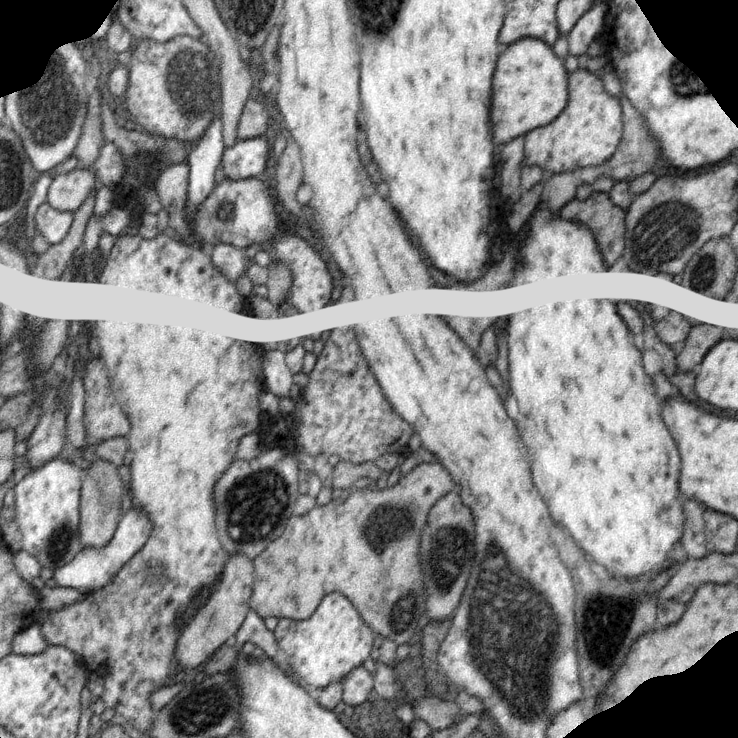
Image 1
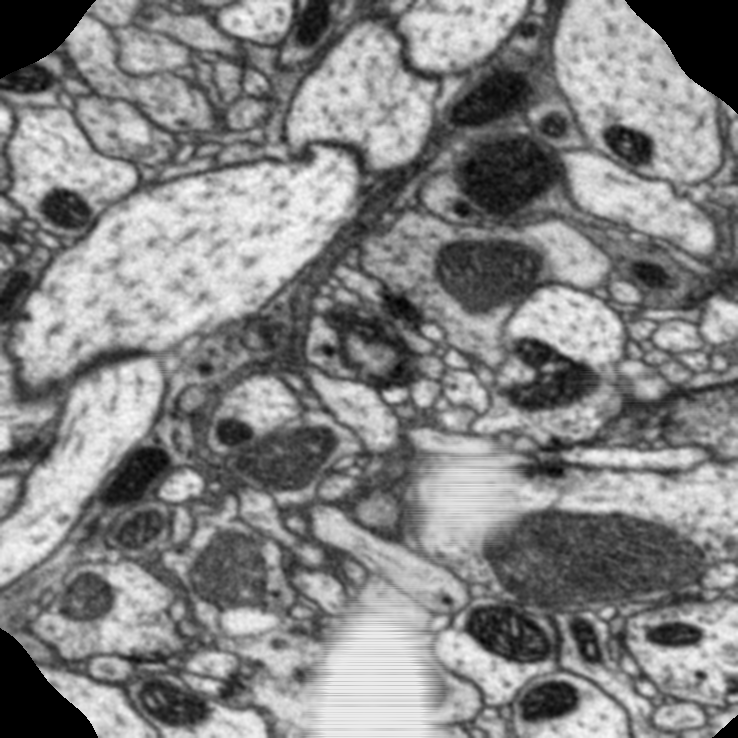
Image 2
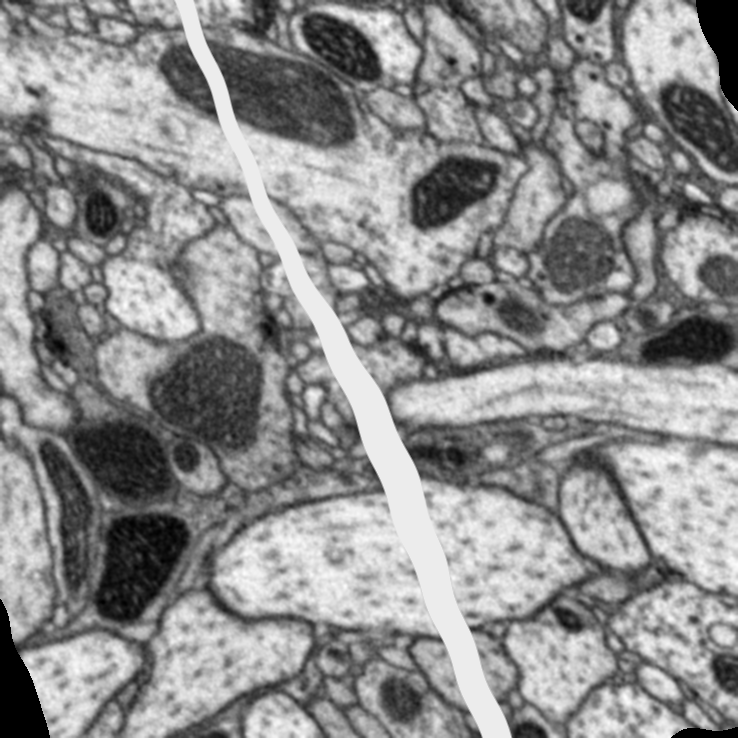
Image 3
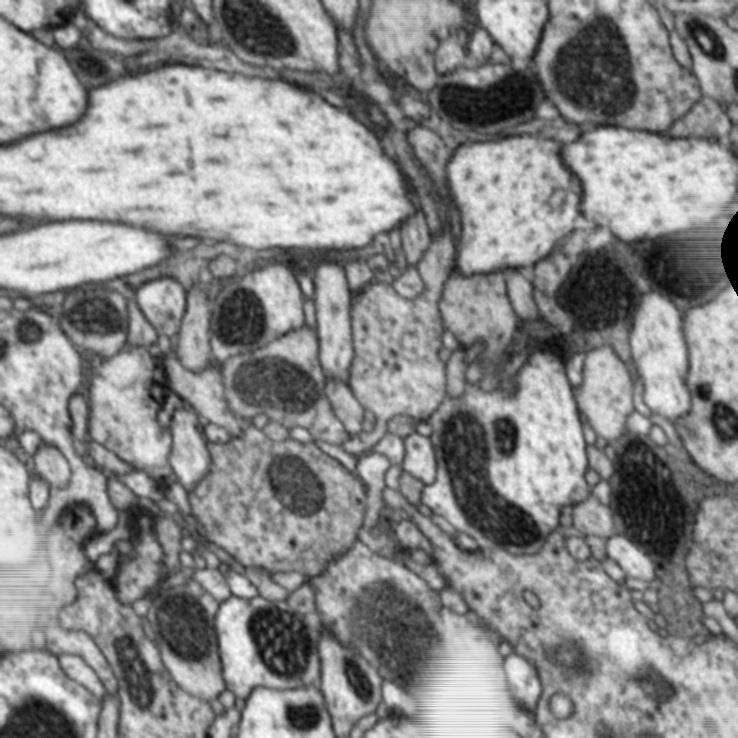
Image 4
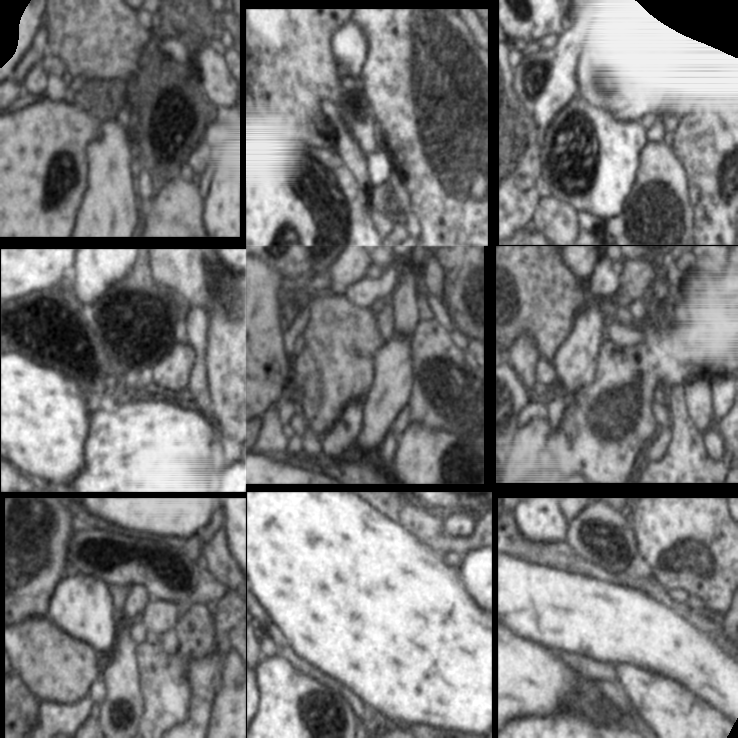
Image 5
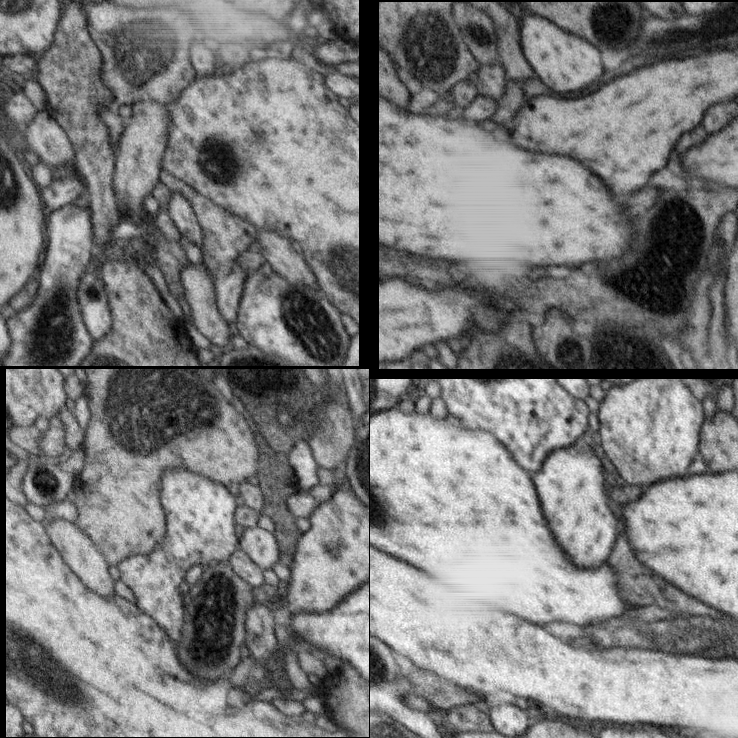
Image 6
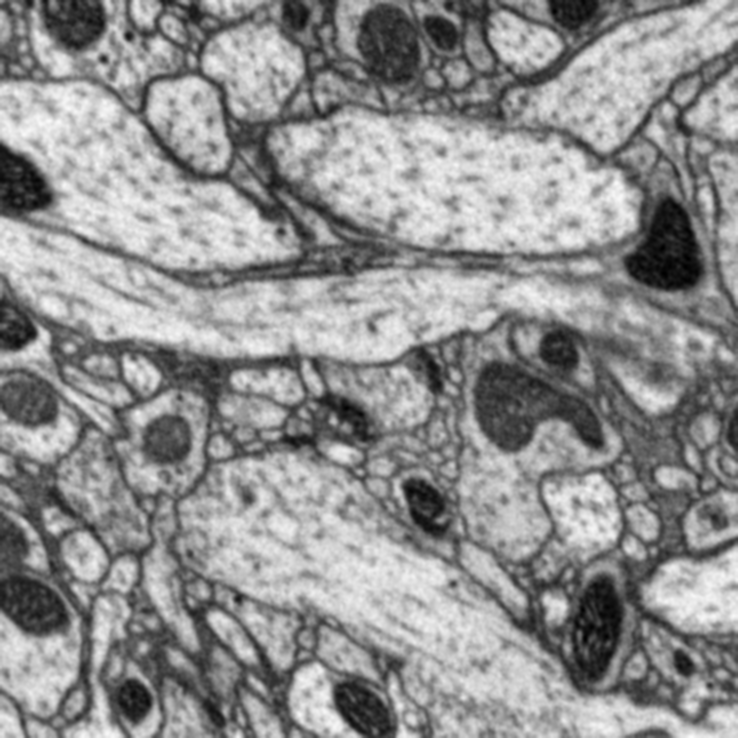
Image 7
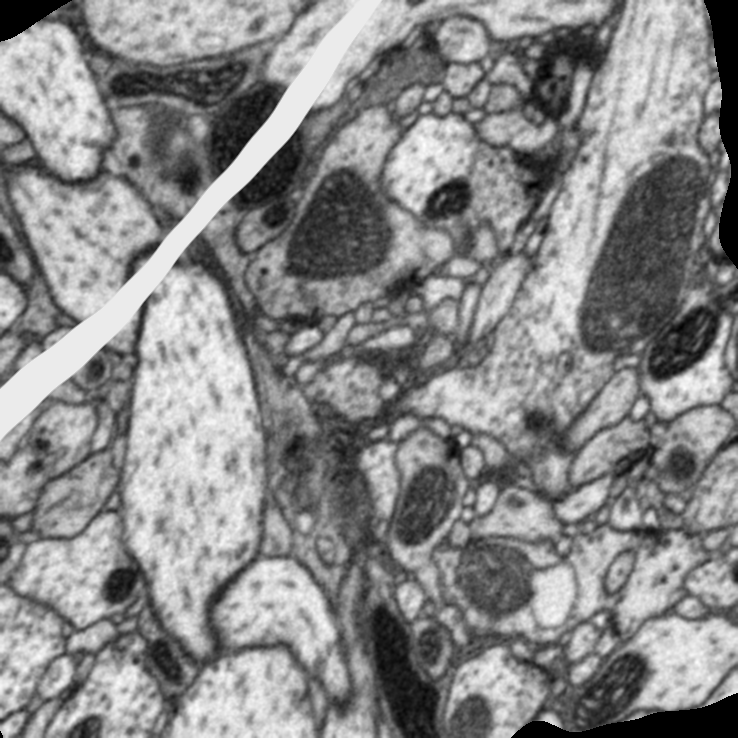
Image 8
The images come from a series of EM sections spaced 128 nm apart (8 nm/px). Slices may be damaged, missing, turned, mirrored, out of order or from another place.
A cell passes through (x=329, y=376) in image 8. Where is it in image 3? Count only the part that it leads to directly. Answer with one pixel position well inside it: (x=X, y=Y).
(x=390, y=361)

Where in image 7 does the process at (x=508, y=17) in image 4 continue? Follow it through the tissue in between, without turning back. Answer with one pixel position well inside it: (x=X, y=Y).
(x=529, y=49)

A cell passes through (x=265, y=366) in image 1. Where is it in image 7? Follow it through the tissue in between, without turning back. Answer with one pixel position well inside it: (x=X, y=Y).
(x=342, y=454)

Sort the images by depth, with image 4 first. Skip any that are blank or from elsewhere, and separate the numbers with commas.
4, 5, 2, 8, 3, 6, 7, 1

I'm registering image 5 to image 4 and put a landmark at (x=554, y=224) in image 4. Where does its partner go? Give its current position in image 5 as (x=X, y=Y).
(x=138, y=417)

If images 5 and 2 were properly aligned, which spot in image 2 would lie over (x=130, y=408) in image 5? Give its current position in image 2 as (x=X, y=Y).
(x=419, y=133)

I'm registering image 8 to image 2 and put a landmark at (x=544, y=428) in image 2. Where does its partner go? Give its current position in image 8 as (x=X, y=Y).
(x=497, y=237)

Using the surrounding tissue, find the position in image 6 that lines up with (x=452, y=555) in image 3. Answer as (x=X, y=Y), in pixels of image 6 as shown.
(x=726, y=544)

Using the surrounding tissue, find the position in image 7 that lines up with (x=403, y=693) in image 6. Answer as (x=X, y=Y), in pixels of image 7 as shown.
(x=30, y=348)

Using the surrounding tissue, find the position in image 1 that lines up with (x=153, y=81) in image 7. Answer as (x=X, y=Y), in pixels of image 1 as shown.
(x=530, y=39)

